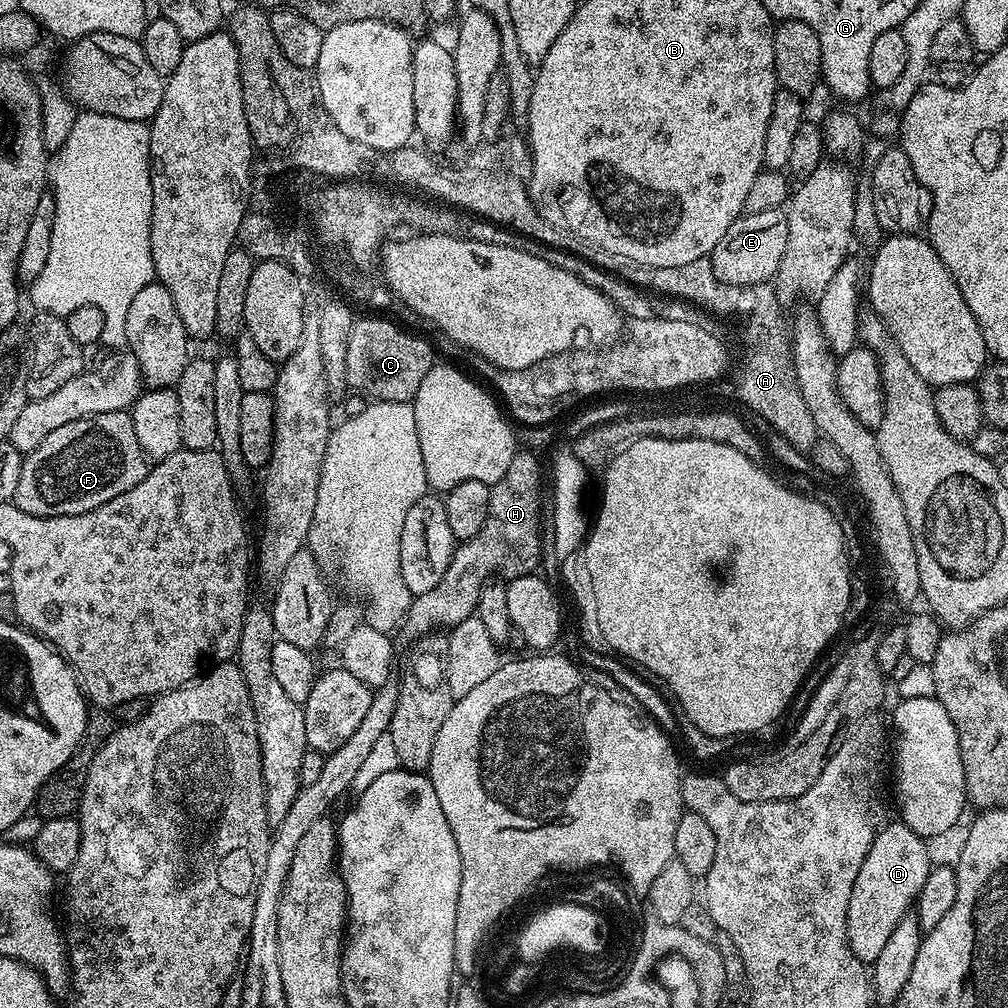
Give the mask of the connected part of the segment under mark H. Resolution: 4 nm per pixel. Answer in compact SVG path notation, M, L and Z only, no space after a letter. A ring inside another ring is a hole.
M517 451L506 474L501 480L491 485L490 510L482 530L474 534L474 538L457 543L456 550L450 558L450 566L446 566L446 574L442 574L442 582L434 586L434 590L426 590L426 594L415 597L402 621L402 629L411 638L419 638L435 633L437 630L451 629L458 622L476 611L478 594L482 594L485 584L493 578L500 577L505 581L519 576L531 576L541 567L541 513L540 506L540 464L532 452Z

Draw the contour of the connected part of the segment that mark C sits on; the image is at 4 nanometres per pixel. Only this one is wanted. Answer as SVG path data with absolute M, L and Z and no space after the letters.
M357 319L350 330L350 342L346 342L346 378L349 389L376 400L394 402L412 402L415 392L422 385L427 372L433 368L432 348L420 336L412 332L403 332L396 324L388 320Z

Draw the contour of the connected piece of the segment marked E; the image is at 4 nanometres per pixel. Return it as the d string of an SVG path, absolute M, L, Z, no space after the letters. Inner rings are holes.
M781 209L765 210L762 213L747 213L739 216L726 230L726 235L711 254L714 274L727 284L750 286L766 284L775 277L778 266L786 254L786 218Z

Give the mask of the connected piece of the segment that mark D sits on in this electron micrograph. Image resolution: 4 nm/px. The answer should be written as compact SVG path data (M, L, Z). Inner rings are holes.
M889 822L881 828L874 842L870 842L870 850L866 850L866 858L862 858L858 878L854 878L854 890L850 890L850 906L846 906L846 938L850 942L850 950L854 950L856 957L866 966L876 961L894 926L898 926L902 917L909 915L916 896L922 890L922 882L926 882L928 871L934 866L933 861L928 861L928 848L924 844L927 844L925 837L914 834L910 826L903 822Z

